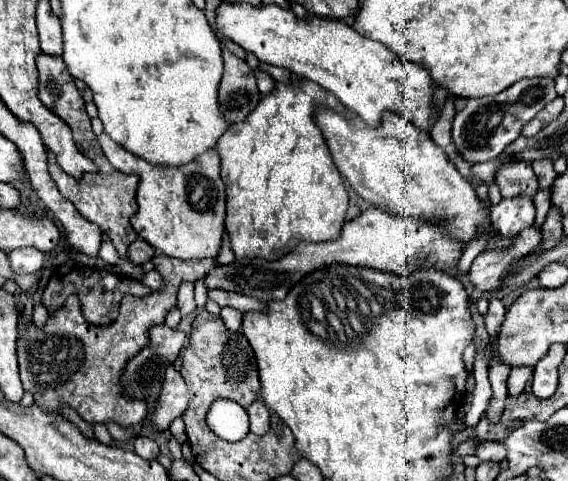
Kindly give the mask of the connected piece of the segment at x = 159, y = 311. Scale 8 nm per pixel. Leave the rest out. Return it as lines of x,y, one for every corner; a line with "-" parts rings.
164,254
154,256
152,260
156,270
164,280
160,292
152,292
146,298
124,296
120,304
120,314
110,326
88,324
80,310
78,296
70,296
62,308
50,314
44,328
36,328
30,320
22,336
18,338
18,364
20,380
34,396
34,404
44,408
44,412
62,412
62,406
74,408
82,420
88,424
106,424
116,422
122,426
134,426
144,422
148,410
142,400
128,400
120,392
120,372
132,356
136,356
148,344
148,330
164,322
166,312
176,306
178,286
186,280
196,282
208,274
216,260
178,260

